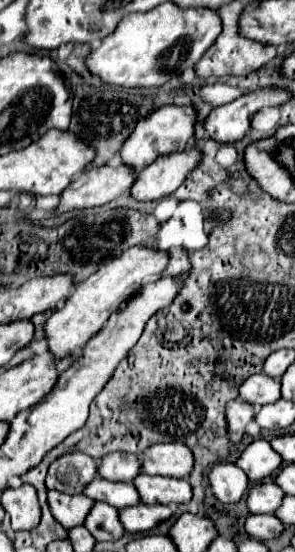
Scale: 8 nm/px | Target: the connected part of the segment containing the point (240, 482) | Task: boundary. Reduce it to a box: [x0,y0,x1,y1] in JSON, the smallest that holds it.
[208,462,248,504]

